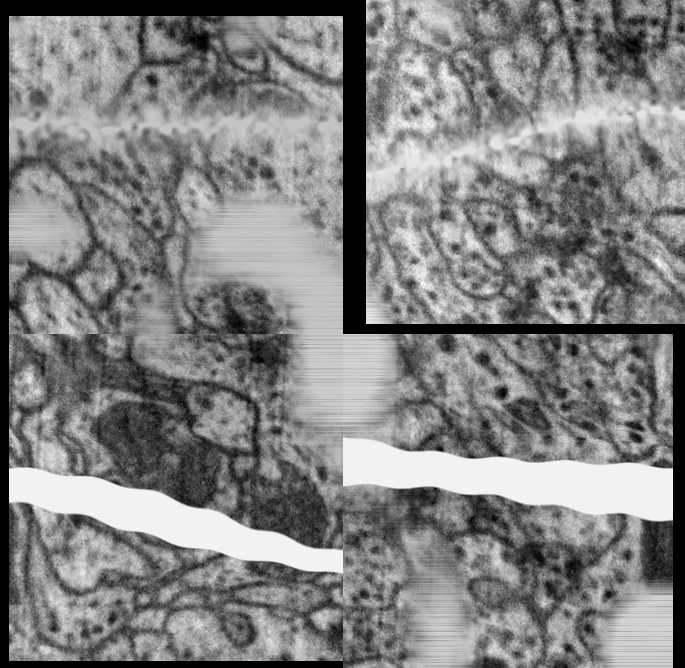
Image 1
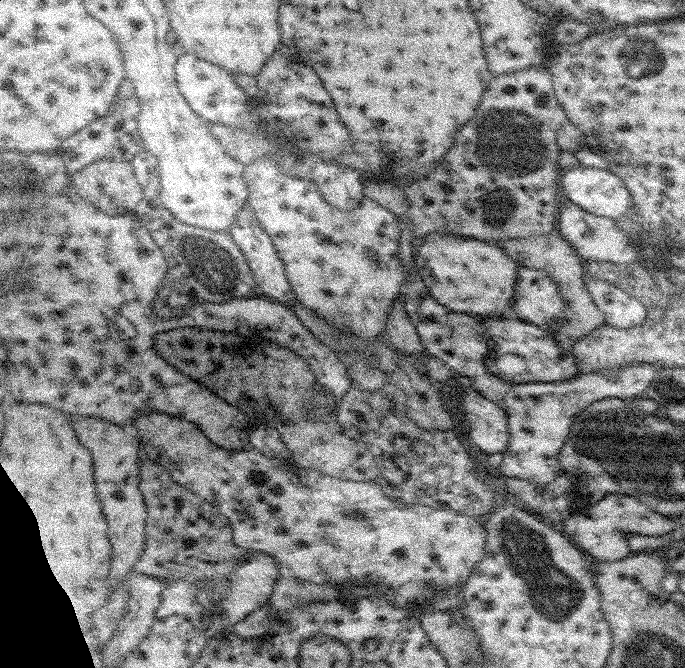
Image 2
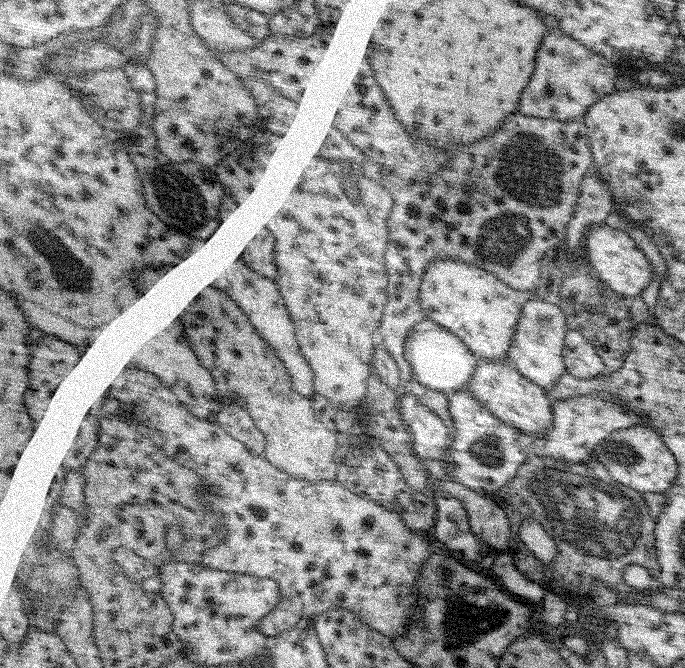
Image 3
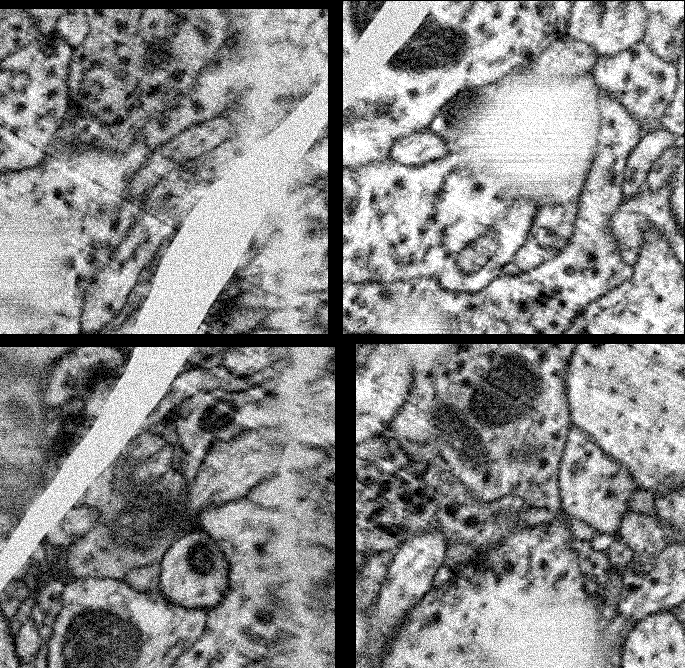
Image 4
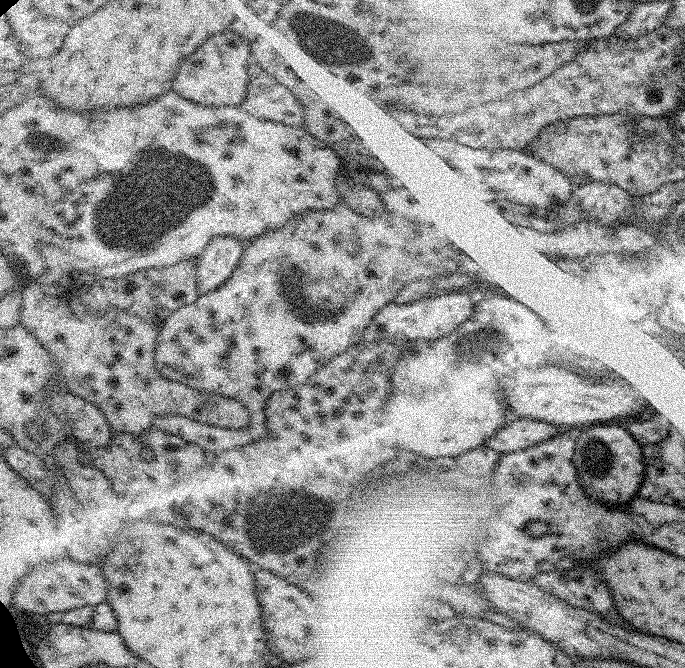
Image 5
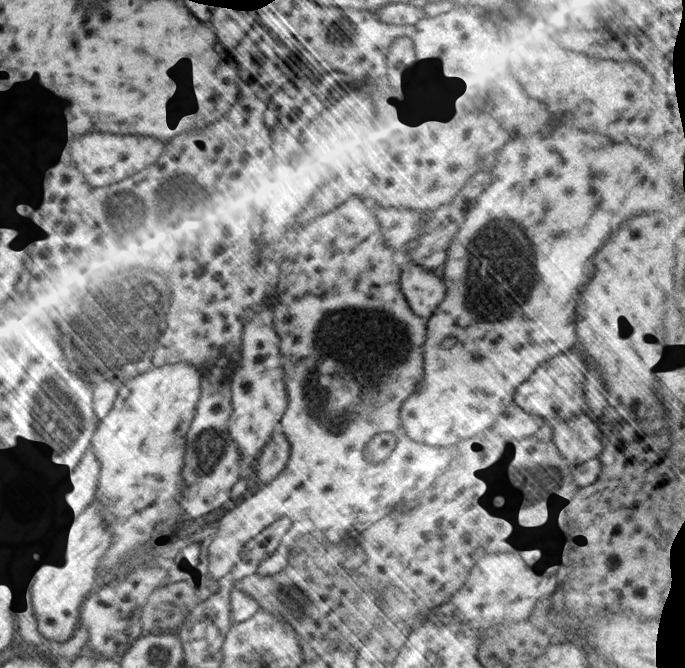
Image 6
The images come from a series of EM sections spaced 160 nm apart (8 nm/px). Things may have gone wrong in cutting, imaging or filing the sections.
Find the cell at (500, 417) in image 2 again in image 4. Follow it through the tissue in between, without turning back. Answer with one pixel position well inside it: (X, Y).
(260, 353)

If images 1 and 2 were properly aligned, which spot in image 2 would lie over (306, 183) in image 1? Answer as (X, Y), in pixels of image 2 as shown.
(669, 117)

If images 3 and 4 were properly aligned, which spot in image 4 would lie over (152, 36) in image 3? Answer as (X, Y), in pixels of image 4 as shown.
(630, 103)

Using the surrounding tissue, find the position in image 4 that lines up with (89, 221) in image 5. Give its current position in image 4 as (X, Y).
(480, 24)

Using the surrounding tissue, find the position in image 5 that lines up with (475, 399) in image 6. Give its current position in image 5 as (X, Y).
(278, 141)

